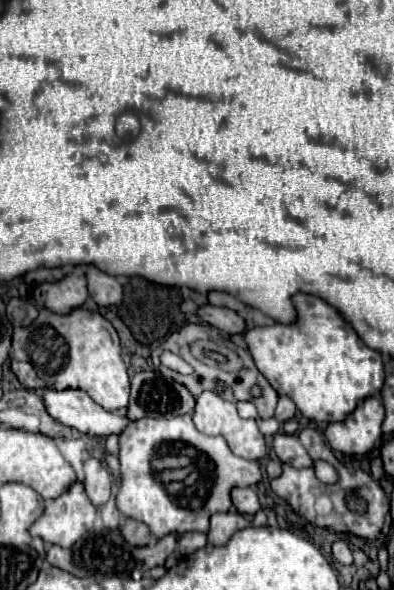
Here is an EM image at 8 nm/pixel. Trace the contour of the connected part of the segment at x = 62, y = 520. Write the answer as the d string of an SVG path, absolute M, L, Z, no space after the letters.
M75 483L57 499L47 501L43 515L31 525L29 533L41 537L45 543L73 547L95 521L97 507L85 495L81 483Z

